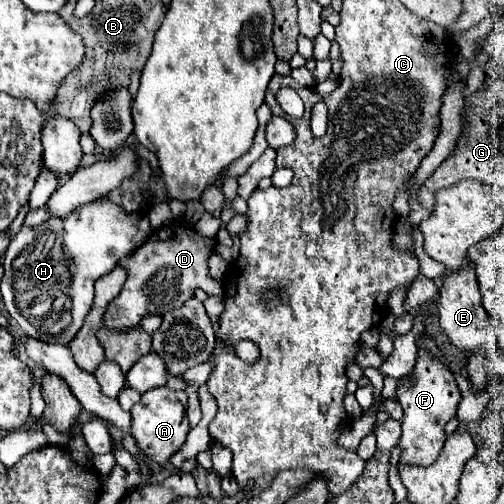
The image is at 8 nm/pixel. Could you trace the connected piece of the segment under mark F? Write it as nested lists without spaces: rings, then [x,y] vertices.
[[[420,348],[418,358],[414,364],[414,370],[408,376],[410,384],[400,386],[396,390],[396,400],[400,402],[404,410],[404,420],[402,420],[402,438],[398,446],[404,450],[400,462],[406,464],[432,464],[436,462],[444,440],[446,432],[444,426],[450,418],[454,418],[458,402],[460,402],[460,390],[454,380],[454,374],[428,350]]]

